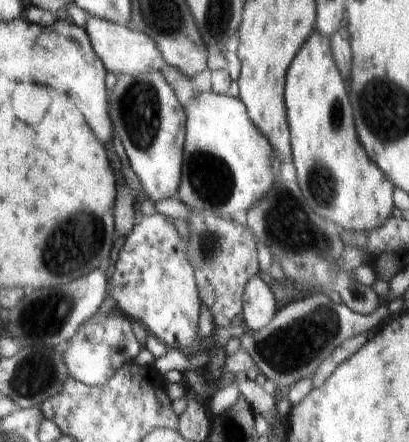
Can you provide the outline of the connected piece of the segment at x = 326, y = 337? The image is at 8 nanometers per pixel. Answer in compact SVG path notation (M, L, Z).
M316 293L277 310L267 327L253 332L245 330L235 345L241 346L250 355L267 380L272 380L278 387L291 387L295 382L313 375L318 365L342 342L366 334L369 329L382 324L388 314L391 312L386 304L369 315L361 315L342 302L333 302L328 293Z

